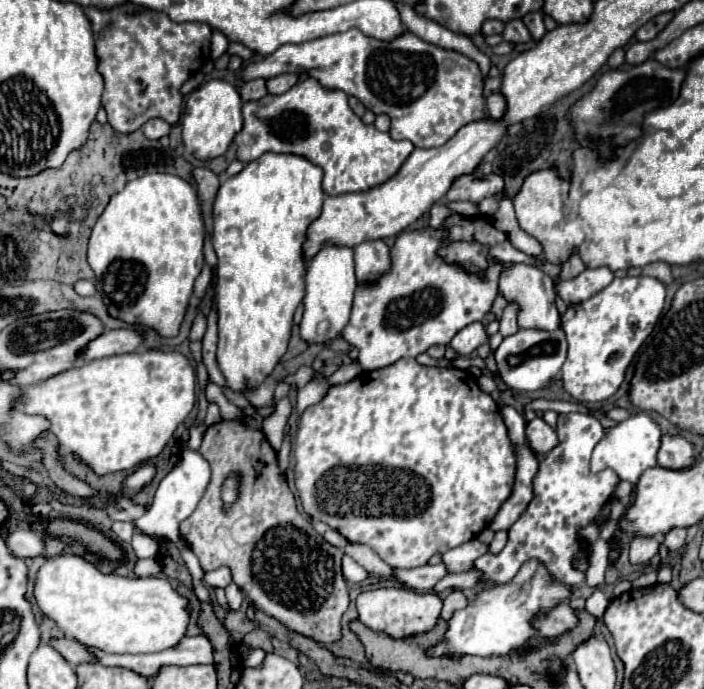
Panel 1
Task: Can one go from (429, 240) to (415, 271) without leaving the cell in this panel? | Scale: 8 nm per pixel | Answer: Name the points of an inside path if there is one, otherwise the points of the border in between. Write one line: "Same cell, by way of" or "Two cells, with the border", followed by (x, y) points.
Same cell, by way of (421, 245)

